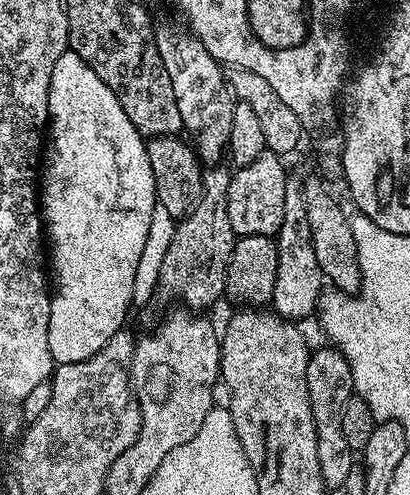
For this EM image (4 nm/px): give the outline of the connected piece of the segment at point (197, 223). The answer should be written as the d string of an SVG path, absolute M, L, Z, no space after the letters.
M216 164L204 170L202 196L194 209L177 221L174 240L170 240L170 248L166 248L166 256L162 260L159 289L188 308L212 306L219 298L225 297L227 265L238 239L234 228L230 228L230 212L226 212L232 174L225 166Z

